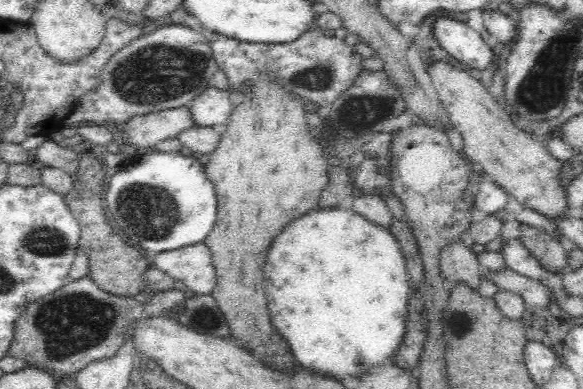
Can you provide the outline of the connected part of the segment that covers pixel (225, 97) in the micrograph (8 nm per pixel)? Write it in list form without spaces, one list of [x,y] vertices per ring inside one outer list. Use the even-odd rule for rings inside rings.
[[[211,86],[195,97],[188,107],[195,124],[218,128],[225,124],[233,108],[228,88],[219,89]]]

